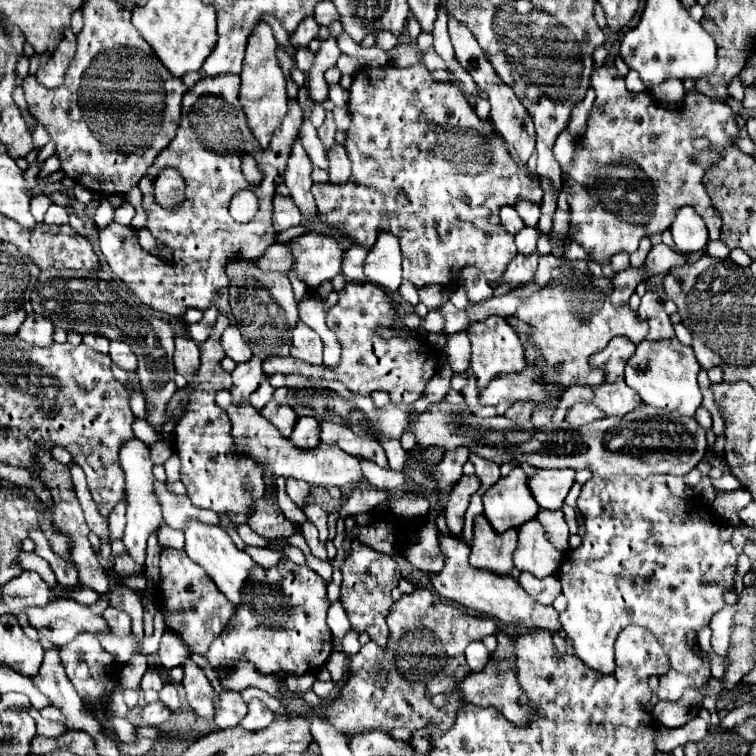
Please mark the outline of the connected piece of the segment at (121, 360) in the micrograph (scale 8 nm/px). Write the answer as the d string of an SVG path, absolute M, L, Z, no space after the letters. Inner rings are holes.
M113 340L111 342L109 356L123 370L135 370L137 368L137 356L133 354L131 346L127 342L123 342L123 340Z

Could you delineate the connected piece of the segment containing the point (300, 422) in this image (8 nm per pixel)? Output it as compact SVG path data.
M309 416L297 418L297 424L293 428L293 436L289 440L299 448L305 448L305 446L313 446L315 448L315 444L319 444L317 420L309 418Z

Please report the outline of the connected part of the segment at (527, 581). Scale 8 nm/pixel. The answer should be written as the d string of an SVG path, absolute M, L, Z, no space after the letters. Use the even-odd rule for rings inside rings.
M521 572L519 576L519 584L523 586L523 590L535 598L541 604L553 604L555 596L561 592L561 584L557 574L551 574L547 578L535 578L529 572Z

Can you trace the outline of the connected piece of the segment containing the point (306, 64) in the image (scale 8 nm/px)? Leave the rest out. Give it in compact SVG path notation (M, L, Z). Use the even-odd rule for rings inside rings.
M299 48L297 54L295 54L295 62L297 62L297 68L301 72L309 72L311 66L313 66L313 60L315 60L315 54L309 50L309 48Z

